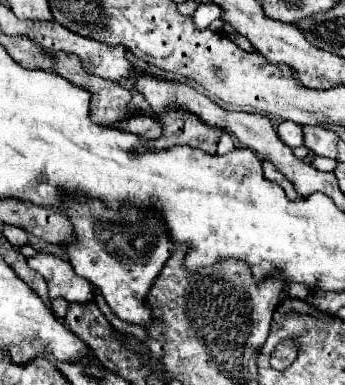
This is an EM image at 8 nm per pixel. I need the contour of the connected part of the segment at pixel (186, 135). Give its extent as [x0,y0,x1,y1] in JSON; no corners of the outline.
[152,110,222,154]

